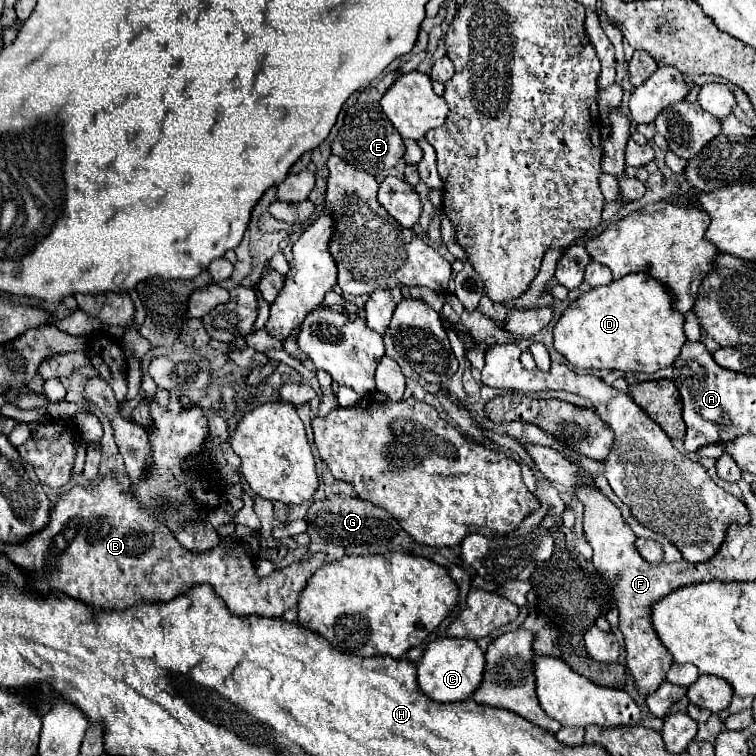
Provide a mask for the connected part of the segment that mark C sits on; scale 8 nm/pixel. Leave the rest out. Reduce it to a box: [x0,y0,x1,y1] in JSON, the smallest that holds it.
[417,637,485,703]

